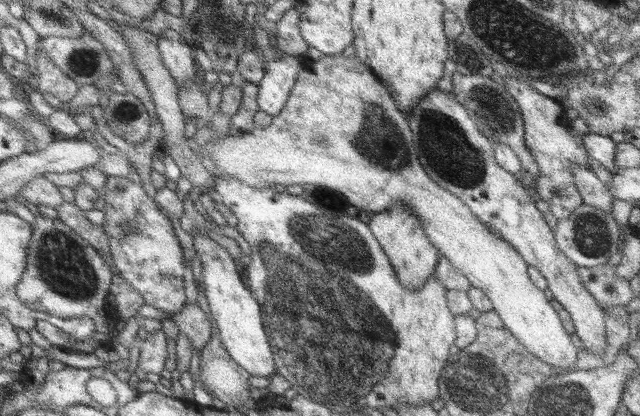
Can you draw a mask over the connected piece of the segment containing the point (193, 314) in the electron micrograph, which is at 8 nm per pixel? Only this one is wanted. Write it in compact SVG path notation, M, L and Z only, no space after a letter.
M195 302L189 303L173 320L179 326L180 332L187 333L193 339L193 346L197 352L203 352L207 343L211 342L213 322L209 314Z

